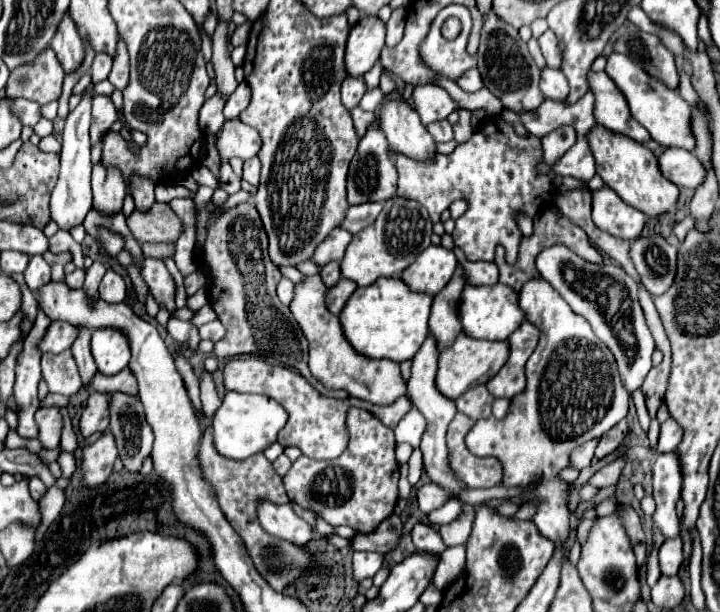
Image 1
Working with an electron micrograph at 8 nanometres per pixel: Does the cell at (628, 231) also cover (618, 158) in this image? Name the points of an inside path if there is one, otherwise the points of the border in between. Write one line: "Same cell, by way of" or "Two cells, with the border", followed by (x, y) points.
Two cells, with the border (605, 185), (614, 190), (627, 204), (643, 212), (646, 219)

